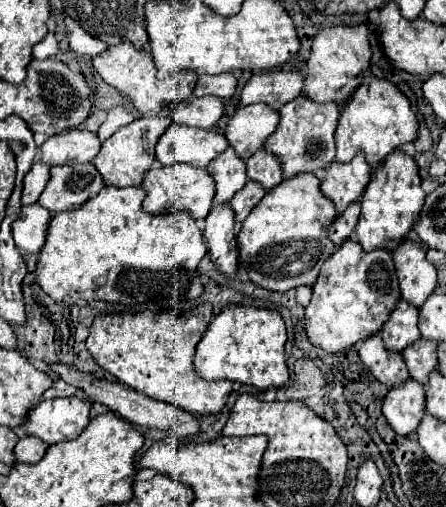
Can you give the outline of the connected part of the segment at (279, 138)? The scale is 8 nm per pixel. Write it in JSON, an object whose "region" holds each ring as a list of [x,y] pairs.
{"region":[[[297,97],[281,107],[281,121],[271,137],[263,143],[269,153],[275,153],[281,159],[285,179],[299,173],[315,173],[325,169],[335,159],[335,129],[339,123],[339,107],[333,103],[317,105],[307,97]]]}

